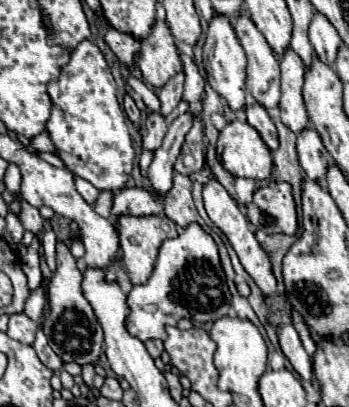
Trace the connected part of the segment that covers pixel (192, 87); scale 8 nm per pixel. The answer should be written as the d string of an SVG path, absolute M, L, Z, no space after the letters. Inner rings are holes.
M180 54L180 60L184 64L184 74L186 74L186 82L184 82L184 100L190 104L190 106L196 106L204 94L204 86L206 86L206 80L200 76L198 72L198 66L194 64L194 60L186 54Z

